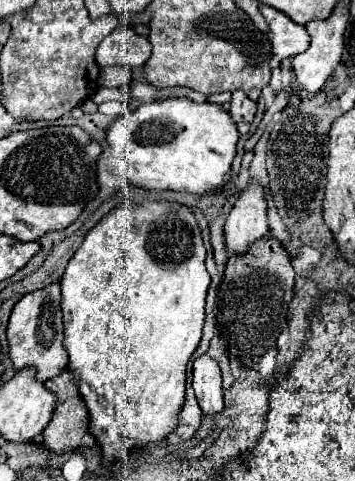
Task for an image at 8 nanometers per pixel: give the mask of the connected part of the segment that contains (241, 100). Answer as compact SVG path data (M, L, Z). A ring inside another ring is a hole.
M234 91L230 101L230 113L236 123L252 123L256 115L256 101L250 101L244 91Z

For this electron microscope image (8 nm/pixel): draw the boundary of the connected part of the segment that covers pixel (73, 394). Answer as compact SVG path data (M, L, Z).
M64 369L58 377L46 381L46 389L56 395L56 409L48 427L42 431L42 447L50 455L62 455L68 451L76 451L78 447L94 447L96 439L88 433L88 411L76 389L76 381L70 377L70 371Z

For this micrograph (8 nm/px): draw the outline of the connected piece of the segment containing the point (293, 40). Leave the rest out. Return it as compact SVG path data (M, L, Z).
M262 5L260 11L270 25L270 41L276 57L294 57L310 47L310 35L306 33L306 27L294 23L290 17L274 7Z

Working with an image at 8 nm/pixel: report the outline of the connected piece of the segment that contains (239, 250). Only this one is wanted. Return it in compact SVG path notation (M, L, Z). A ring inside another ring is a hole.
M250 183L226 219L226 251L228 255L242 255L254 241L266 237L268 233L264 189L258 183Z

